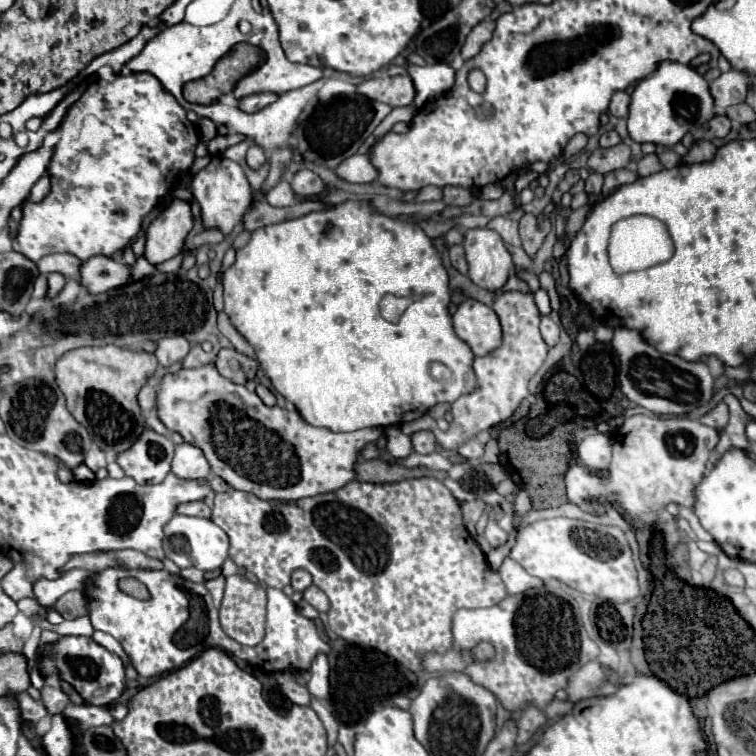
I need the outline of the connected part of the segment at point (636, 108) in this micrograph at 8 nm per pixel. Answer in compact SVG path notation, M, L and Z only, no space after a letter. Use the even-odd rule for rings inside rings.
M663 61L657 71L653 71L649 77L639 81L639 85L631 93L631 105L629 105L629 117L627 117L627 131L629 137L637 143L655 143L673 147L683 139L683 135L695 127L705 125L713 117L713 97L709 95L707 81L689 65Z

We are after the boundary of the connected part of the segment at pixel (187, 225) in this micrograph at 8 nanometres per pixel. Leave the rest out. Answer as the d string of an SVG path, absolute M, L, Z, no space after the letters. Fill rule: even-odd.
M173 201L145 231L143 257L151 263L163 263L181 253L183 241L193 227L191 207L185 201Z

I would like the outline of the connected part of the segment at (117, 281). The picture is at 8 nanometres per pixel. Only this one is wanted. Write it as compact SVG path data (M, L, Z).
M93 257L81 263L79 283L91 293L99 295L109 289L129 283L129 267L113 261L111 257Z

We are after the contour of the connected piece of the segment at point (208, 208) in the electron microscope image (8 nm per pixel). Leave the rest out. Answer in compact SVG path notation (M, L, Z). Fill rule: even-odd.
M215 155L213 161L193 175L193 197L201 205L201 221L205 229L219 229L223 235L231 233L231 229L243 219L249 205L253 203L251 185L245 179L243 169L231 159L219 159L223 155Z

